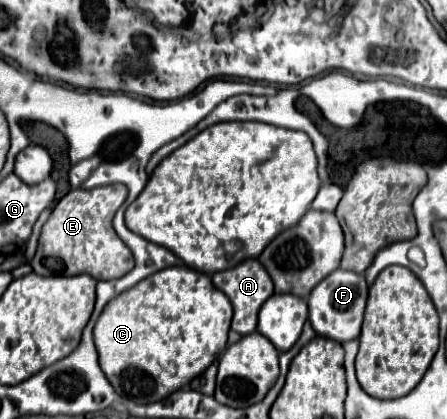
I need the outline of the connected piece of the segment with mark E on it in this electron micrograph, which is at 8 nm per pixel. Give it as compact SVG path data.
M121 183L95 189L73 189L53 209L43 225L39 247L31 259L37 275L81 275L87 273L101 279L119 279L133 269L133 253L117 237L111 219L127 197L127 187Z

